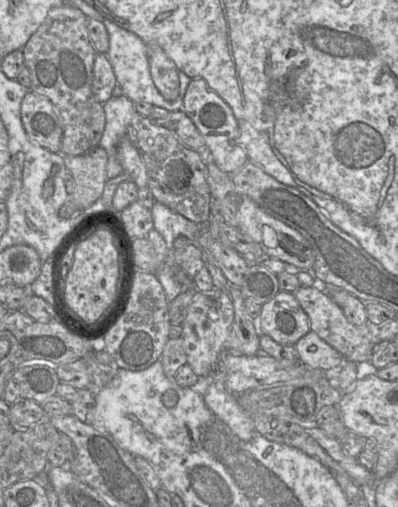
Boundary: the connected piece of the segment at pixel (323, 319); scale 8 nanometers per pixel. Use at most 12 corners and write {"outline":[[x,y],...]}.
{"outline":[[317,284],[293,292],[310,328],[345,361],[367,362],[374,328],[354,325]]}

